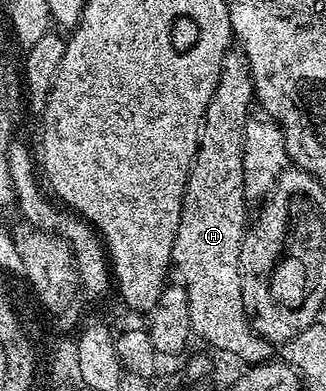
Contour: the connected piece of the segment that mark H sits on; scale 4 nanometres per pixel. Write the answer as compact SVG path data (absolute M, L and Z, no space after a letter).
M228 52L223 61L221 75L217 83L217 91L213 91L213 99L209 99L207 110L203 116L203 126L199 128L199 146L187 176L187 186L183 192L183 206L179 216L179 226L175 232L175 242L171 252L171 264L174 272L179 272L178 284L187 293L187 307L191 320L191 332L200 337L207 345L212 345L219 353L239 353L244 366L265 365L272 360L272 342L252 332L251 325L243 311L239 296L239 247L243 231L249 223L249 202L242 193L242 153L243 132L249 118L247 108L253 105L251 75L247 72L247 64L238 52Z

